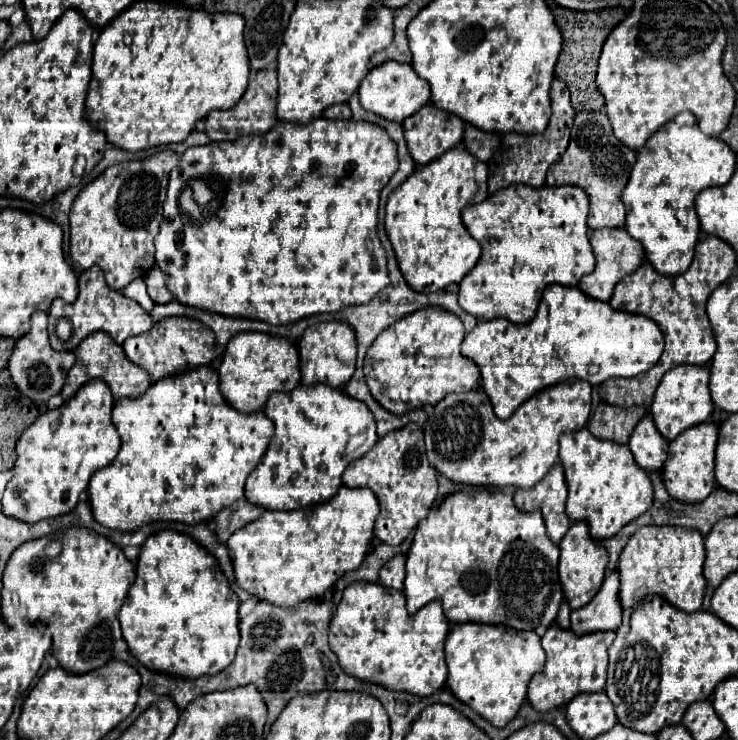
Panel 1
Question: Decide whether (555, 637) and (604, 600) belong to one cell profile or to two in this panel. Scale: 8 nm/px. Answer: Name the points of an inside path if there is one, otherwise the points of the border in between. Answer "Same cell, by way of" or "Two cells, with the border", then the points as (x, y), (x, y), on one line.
Two cells, with the border (571, 630), (579, 635), (606, 630), (615, 631)

